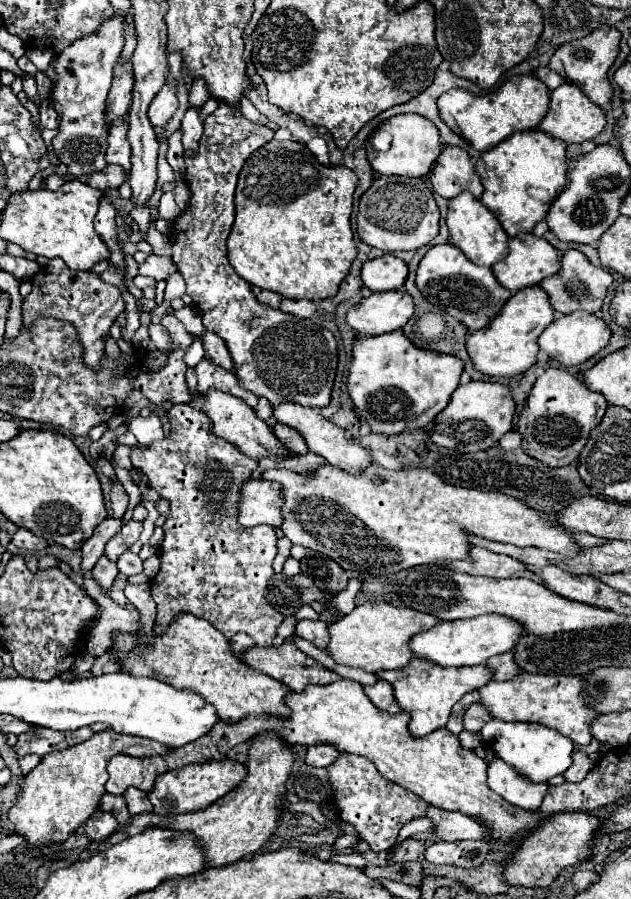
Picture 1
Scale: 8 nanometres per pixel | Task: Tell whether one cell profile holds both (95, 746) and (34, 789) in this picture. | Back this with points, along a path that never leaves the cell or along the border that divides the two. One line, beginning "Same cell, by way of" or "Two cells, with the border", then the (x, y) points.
Same cell, by way of (85, 785), (67, 789), (33, 782)

